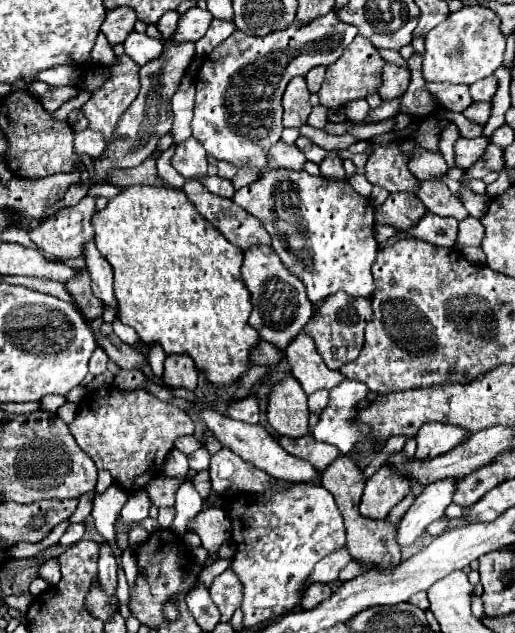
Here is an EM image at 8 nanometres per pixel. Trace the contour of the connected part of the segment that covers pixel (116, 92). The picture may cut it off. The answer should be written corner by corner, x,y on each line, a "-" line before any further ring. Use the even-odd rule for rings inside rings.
128,55
116,57
116,63
110,65
108,69
110,69
110,75
104,81
104,85
100,89
96,89
92,93
92,97
80,107
80,113
84,115
84,119
88,119
88,129
102,133
106,145
116,139
116,125
120,121
120,115
130,107
130,103
136,99
140,90
140,81
138,81
140,65
134,63

